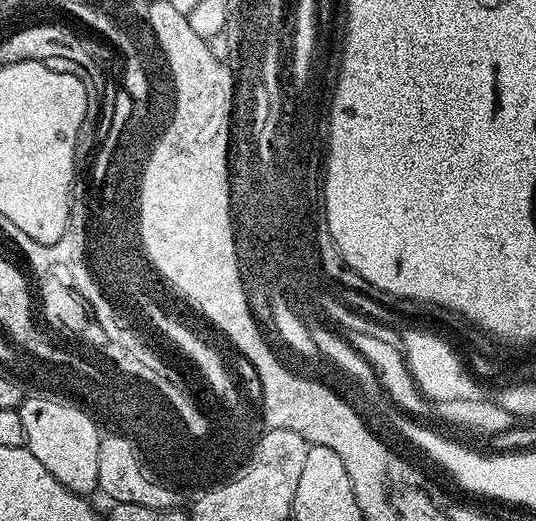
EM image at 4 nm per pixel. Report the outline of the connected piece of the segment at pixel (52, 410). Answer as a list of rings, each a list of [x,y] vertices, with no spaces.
[[[36,395],[26,396],[20,410],[23,431],[25,432],[25,445],[63,483],[63,487],[72,493],[89,495],[97,489],[99,479],[99,443],[100,431],[95,422],[82,412],[75,409],[55,405],[49,398]]]

